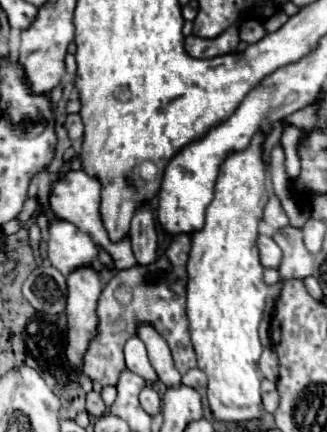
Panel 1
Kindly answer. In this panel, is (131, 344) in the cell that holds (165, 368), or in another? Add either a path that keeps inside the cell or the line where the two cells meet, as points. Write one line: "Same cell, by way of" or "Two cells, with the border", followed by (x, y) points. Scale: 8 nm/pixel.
Two cells, with the border (137, 336), (144, 342), (144, 345), (146, 345), (150, 363), (152, 364), (154, 371), (156, 371), (156, 373), (158, 374), (159, 381)

